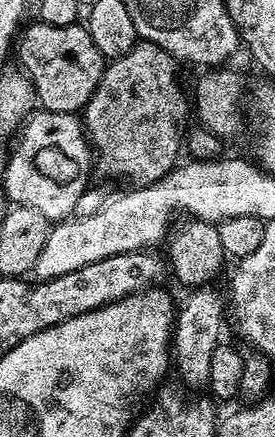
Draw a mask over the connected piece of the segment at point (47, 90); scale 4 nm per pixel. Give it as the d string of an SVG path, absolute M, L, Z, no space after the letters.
M35 23L24 29L20 33L22 42L18 45L18 57L37 100L42 100L41 108L51 109L53 113L73 114L85 110L104 68L102 52L92 43L89 31L78 23L64 27Z

